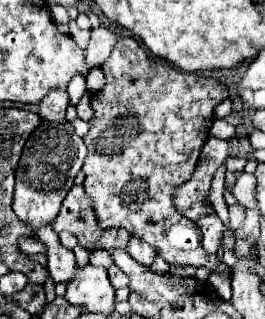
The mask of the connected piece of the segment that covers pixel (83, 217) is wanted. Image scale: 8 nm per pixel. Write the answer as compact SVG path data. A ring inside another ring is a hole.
M78 185L72 187L72 191L66 195L60 215L56 217L56 223L52 225L52 229L56 233L70 231L72 235L78 237L78 243L88 251L126 249L130 241L130 235L124 235L120 231L100 231L96 227L96 217L94 217L90 199L84 193L84 189Z

